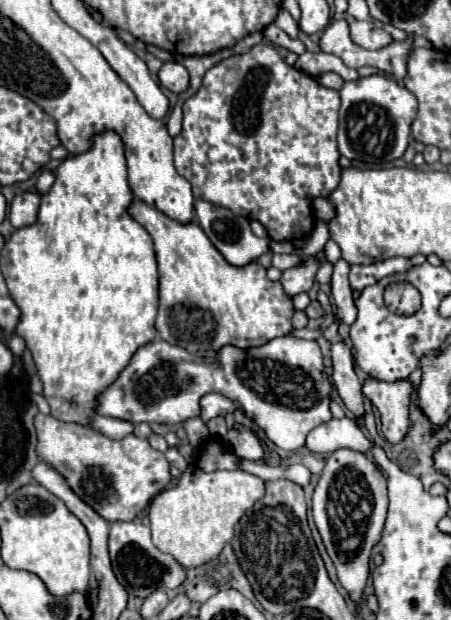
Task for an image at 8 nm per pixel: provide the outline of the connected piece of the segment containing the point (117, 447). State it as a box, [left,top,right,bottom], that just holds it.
[35,413,171,523]

